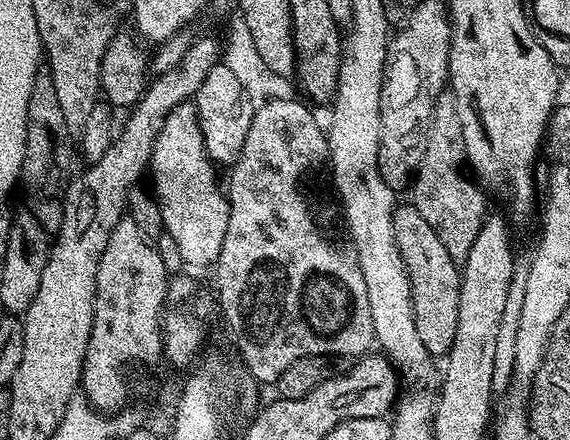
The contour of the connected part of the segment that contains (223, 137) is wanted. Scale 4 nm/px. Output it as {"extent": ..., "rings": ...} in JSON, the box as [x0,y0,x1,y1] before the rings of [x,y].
{"extent":[192,65,256,163],"rings":[[[223,65],[214,67],[212,73],[204,77],[204,85],[200,85],[192,102],[198,108],[200,129],[211,163],[235,163],[242,152],[244,137],[248,137],[248,125],[252,125],[252,117],[256,110],[256,103],[250,99],[244,86],[240,85],[239,78]]]}

